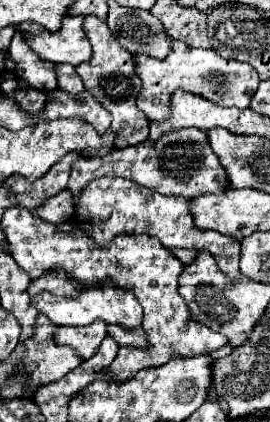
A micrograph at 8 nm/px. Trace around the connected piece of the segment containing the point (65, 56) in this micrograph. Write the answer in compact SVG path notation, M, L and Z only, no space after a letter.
M63 17L59 31L47 31L37 23L19 25L25 43L43 59L53 63L79 65L91 59L91 45L83 31L83 17Z

